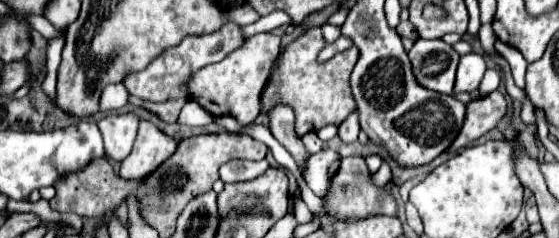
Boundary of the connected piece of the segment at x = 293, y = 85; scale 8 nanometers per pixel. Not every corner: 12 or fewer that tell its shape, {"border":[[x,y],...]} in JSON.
{"border":[[320,27],[279,55],[264,112],[294,107],[296,133],[340,125],[356,101],[356,47],[320,63]]}

